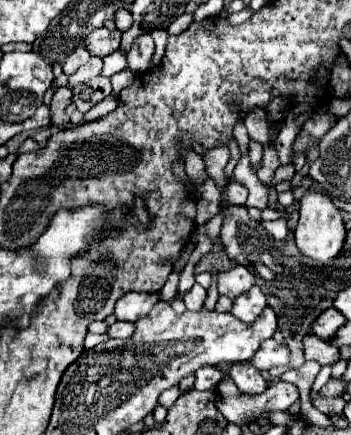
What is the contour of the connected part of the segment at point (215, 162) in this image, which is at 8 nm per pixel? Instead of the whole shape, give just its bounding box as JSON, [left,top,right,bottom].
[204,147,230,189]

